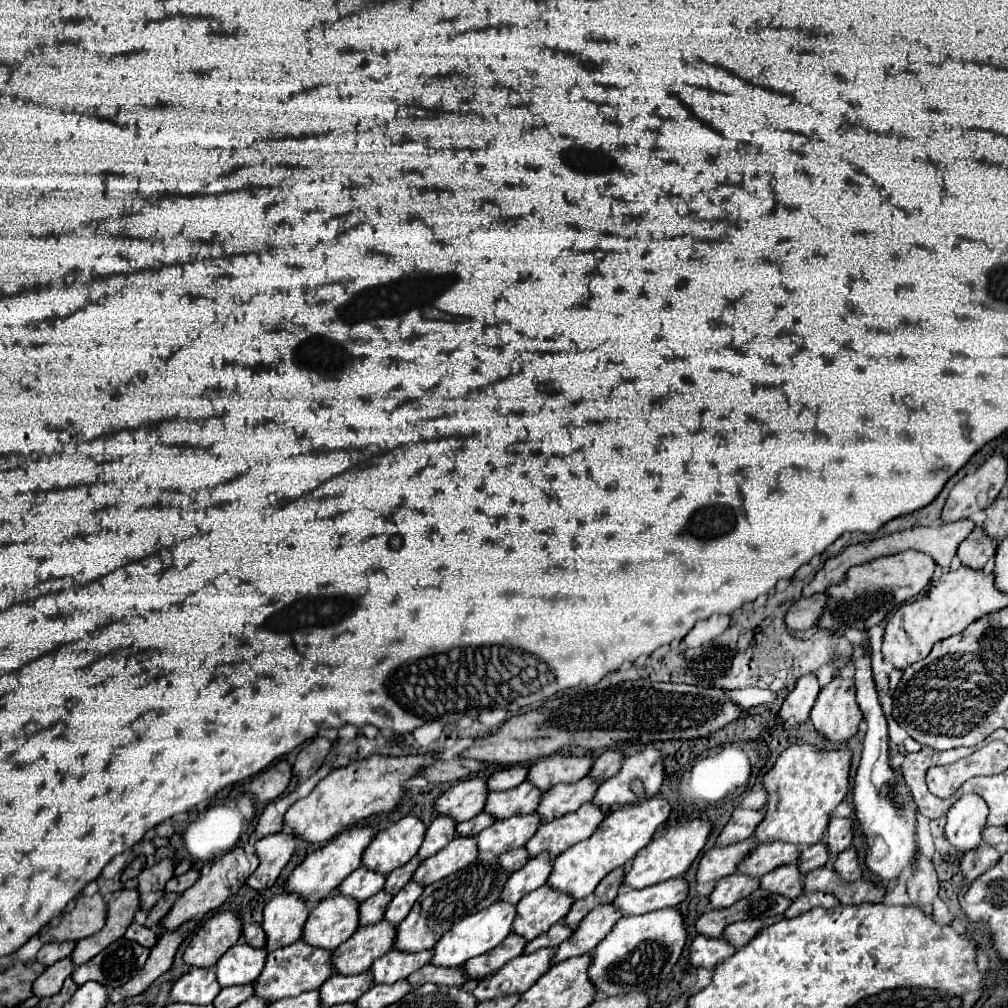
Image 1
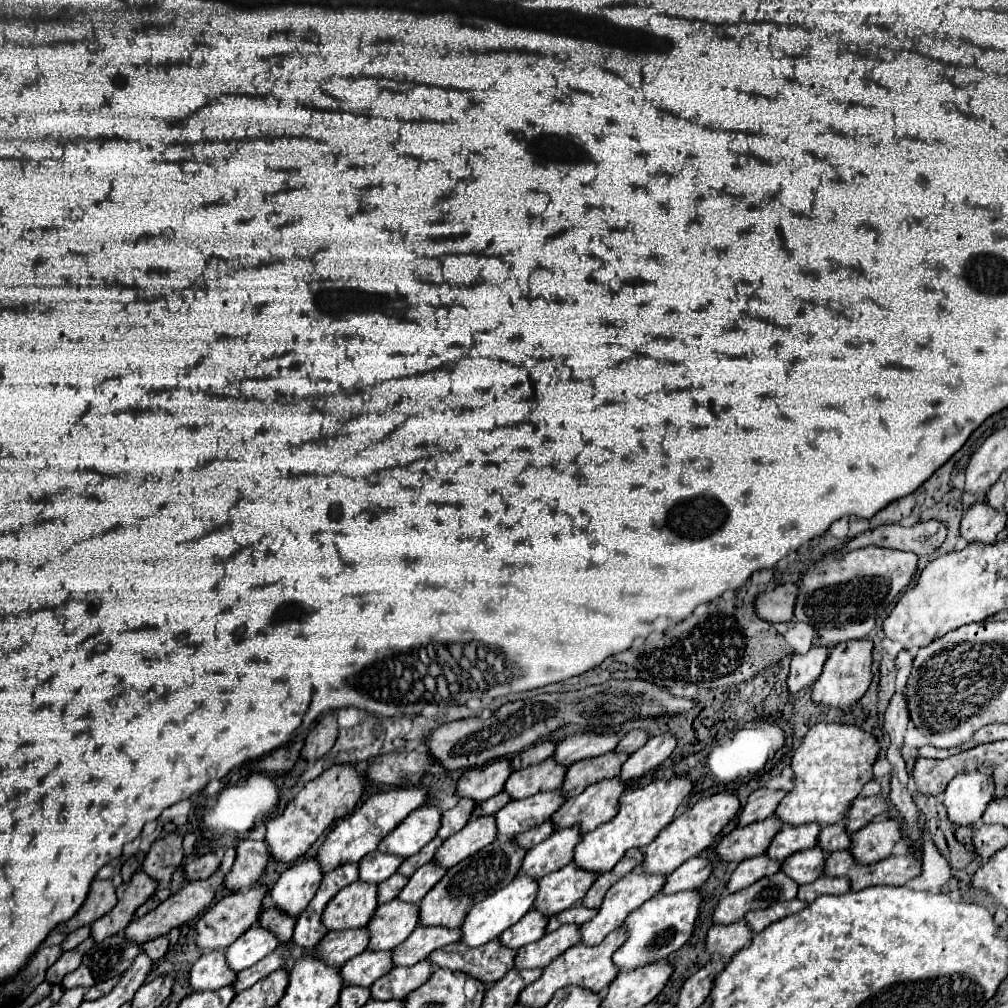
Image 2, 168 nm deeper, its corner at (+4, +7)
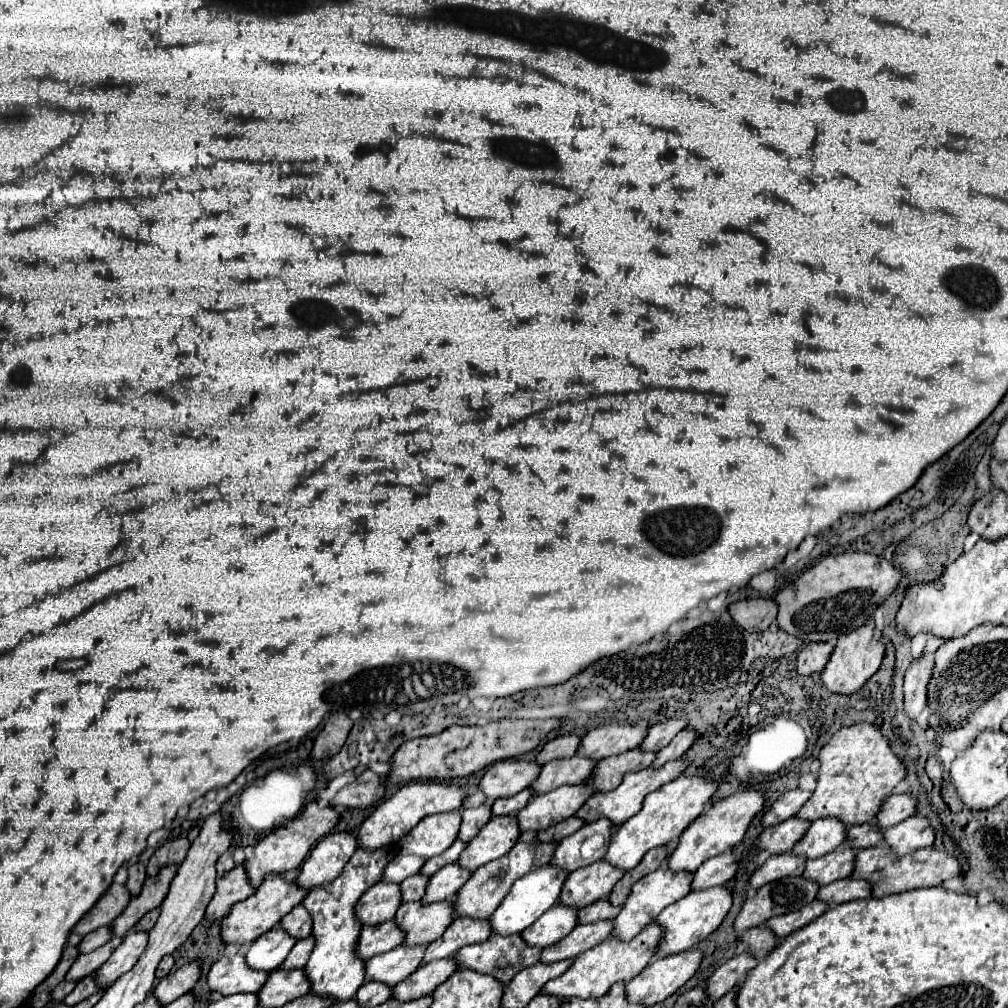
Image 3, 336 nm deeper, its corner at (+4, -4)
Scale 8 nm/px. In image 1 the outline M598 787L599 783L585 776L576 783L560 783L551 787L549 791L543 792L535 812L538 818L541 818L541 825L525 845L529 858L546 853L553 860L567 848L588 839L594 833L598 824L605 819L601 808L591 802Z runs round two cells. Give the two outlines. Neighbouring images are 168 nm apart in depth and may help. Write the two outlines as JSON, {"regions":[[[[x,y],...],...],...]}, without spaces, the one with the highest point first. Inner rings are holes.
{"regions":[[[[587,776],[571,784],[560,783],[543,792],[535,814],[541,823],[547,823],[562,815],[574,813],[581,805],[591,802],[598,790],[599,783]]],[[[592,802],[581,805],[574,813],[541,823],[533,837],[526,842],[529,858],[546,853],[553,860],[575,843],[588,839],[605,819],[604,813]]]]}

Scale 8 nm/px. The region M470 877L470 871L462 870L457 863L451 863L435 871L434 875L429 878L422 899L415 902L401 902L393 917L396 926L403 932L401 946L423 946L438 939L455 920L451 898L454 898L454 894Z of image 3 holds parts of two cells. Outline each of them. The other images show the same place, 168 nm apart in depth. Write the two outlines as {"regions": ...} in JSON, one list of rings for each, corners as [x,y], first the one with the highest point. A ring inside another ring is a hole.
{"regions":[[[[457,863],[441,867],[429,878],[424,896],[419,899],[419,903],[429,905],[430,903],[451,900],[470,877],[471,872],[462,870]]],[[[451,900],[429,905],[401,902],[393,917],[403,932],[401,946],[423,946],[438,939],[455,920],[451,903]]]]}

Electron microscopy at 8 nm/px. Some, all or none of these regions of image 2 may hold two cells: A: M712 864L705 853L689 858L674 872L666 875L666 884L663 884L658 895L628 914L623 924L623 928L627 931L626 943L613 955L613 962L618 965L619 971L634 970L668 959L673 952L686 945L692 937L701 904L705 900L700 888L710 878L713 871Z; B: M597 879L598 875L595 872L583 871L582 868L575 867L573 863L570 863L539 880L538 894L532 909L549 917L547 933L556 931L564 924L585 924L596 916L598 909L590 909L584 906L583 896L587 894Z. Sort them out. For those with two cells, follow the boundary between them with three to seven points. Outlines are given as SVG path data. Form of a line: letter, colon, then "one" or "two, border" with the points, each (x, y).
A: two, border (699, 889), (686, 889), (665, 894), (660, 892)
B: two, border (582, 903), (573, 904), (549, 917)

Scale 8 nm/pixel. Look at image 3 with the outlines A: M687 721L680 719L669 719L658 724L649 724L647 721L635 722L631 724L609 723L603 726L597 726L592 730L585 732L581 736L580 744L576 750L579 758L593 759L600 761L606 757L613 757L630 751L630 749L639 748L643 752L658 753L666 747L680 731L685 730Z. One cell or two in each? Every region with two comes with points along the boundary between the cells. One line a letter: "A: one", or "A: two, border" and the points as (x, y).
A: two, border (650, 725), (638, 744), (639, 747)

